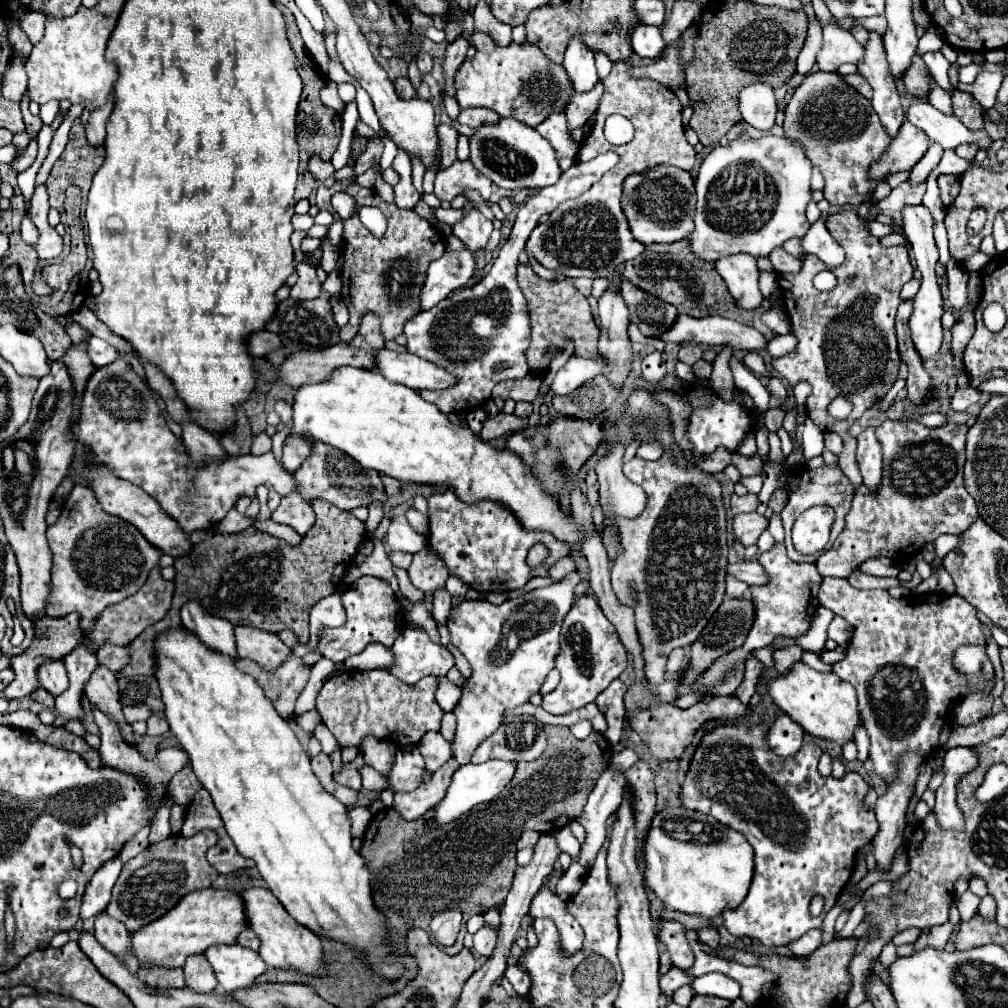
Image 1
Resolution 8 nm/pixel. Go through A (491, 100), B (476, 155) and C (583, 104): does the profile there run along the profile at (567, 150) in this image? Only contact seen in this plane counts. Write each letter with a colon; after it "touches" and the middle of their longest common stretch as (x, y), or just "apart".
A: touches (547, 116)
B: touches (548, 142)
C: touches (566, 123)

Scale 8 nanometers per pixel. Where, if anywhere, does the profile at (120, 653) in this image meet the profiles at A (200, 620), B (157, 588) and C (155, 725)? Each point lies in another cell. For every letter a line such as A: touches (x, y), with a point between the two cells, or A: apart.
A: apart
B: touches (111, 643)
C: apart

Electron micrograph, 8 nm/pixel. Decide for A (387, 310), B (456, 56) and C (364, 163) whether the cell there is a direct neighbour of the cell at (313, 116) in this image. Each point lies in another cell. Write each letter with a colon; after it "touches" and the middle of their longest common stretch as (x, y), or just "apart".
A: touches (319, 155)
B: apart
C: apart

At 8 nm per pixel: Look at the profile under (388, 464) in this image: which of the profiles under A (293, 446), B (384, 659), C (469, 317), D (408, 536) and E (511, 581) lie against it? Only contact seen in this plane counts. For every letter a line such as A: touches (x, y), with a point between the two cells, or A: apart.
A: touches (301, 433)
B: apart
C: touches (433, 389)
D: apart
E: touches (514, 514)

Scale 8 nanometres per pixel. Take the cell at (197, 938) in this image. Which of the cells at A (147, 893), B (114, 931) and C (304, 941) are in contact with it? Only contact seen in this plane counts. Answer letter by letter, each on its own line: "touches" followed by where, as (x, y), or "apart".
A: touches (170, 909)
B: touches (132, 953)
C: touches (243, 909)

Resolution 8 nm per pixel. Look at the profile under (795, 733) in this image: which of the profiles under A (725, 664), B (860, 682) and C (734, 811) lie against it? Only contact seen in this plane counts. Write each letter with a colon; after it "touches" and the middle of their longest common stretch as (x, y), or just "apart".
A: apart
B: apart
C: touches (778, 754)

